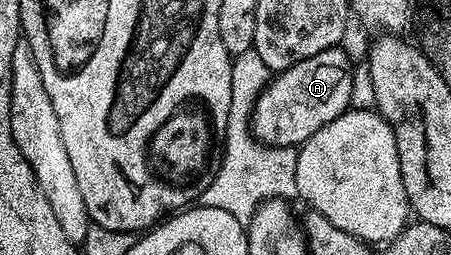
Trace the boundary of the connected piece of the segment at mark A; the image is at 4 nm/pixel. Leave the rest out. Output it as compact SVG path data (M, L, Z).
M343 47L326 49L321 55L313 55L313 59L305 59L293 67L282 70L272 76L267 89L257 99L253 114L253 133L262 144L281 149L290 149L304 145L321 127L333 123L351 105L353 91L353 61L347 58Z

